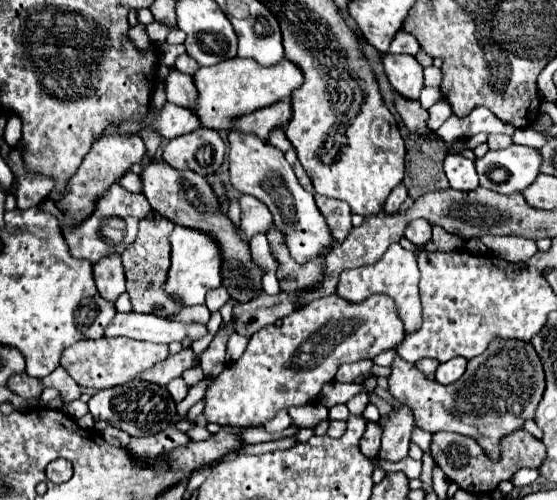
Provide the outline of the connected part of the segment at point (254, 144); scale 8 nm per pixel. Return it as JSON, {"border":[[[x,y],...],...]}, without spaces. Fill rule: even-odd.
{"border":[[[232,130],[228,134],[228,140],[230,140],[228,162],[232,186],[242,194],[250,194],[262,200],[270,208],[274,224],[284,234],[284,242],[290,250],[290,256],[298,264],[306,264],[308,260],[324,256],[334,246],[330,226],[324,214],[318,210],[314,196],[298,184],[290,164],[284,160],[284,154],[276,150],[270,142],[264,142],[254,134],[242,134],[238,130]]]}

